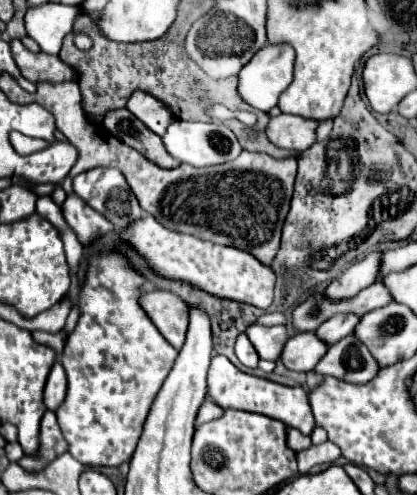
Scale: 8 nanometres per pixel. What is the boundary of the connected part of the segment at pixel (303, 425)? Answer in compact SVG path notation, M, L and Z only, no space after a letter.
M216 355L212 358L207 376L207 393L214 404L220 408L236 408L246 412L258 412L270 418L278 418L286 422L290 428L298 428L302 434L310 434L314 428L314 416L310 410L308 394L302 386L282 386L276 382L270 382L266 378L250 376L240 372L228 358Z

